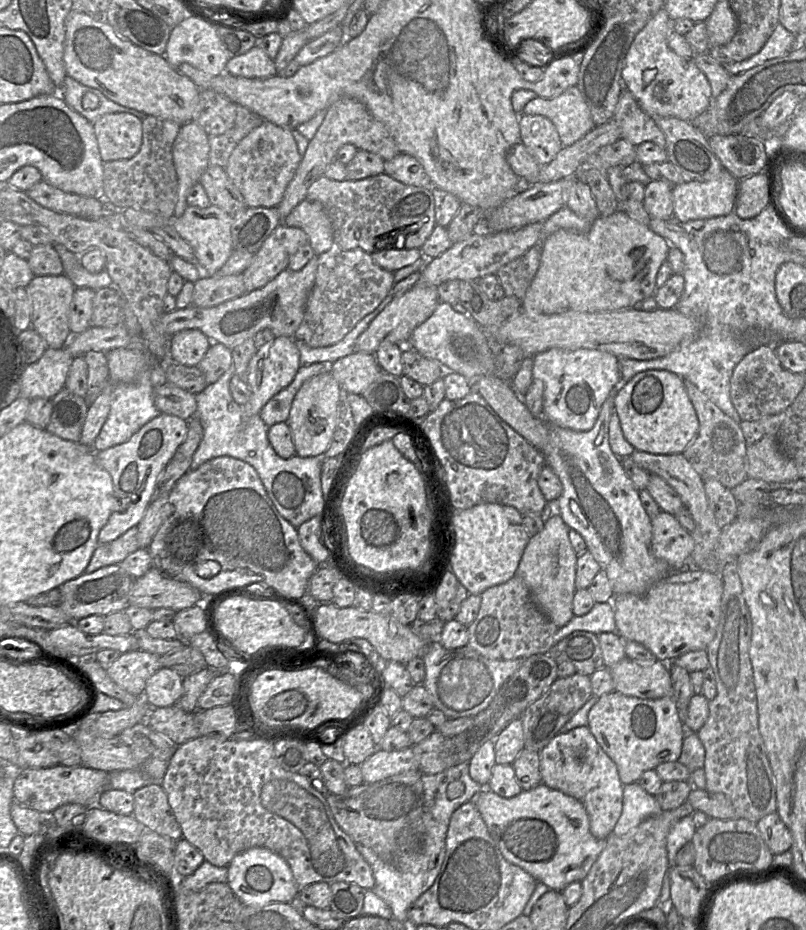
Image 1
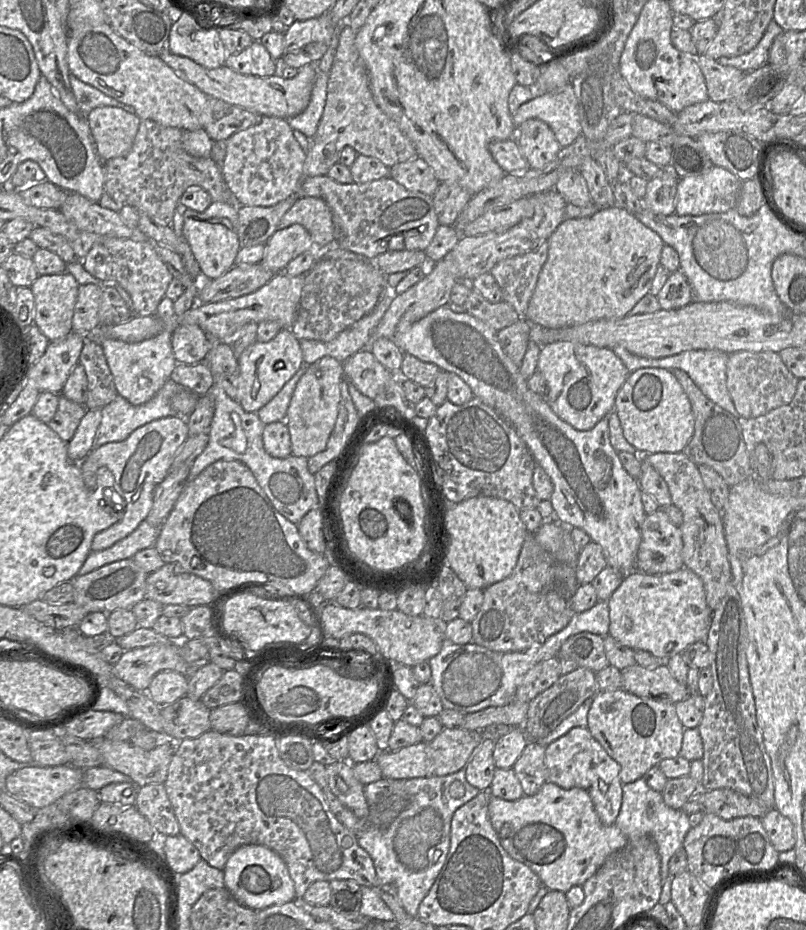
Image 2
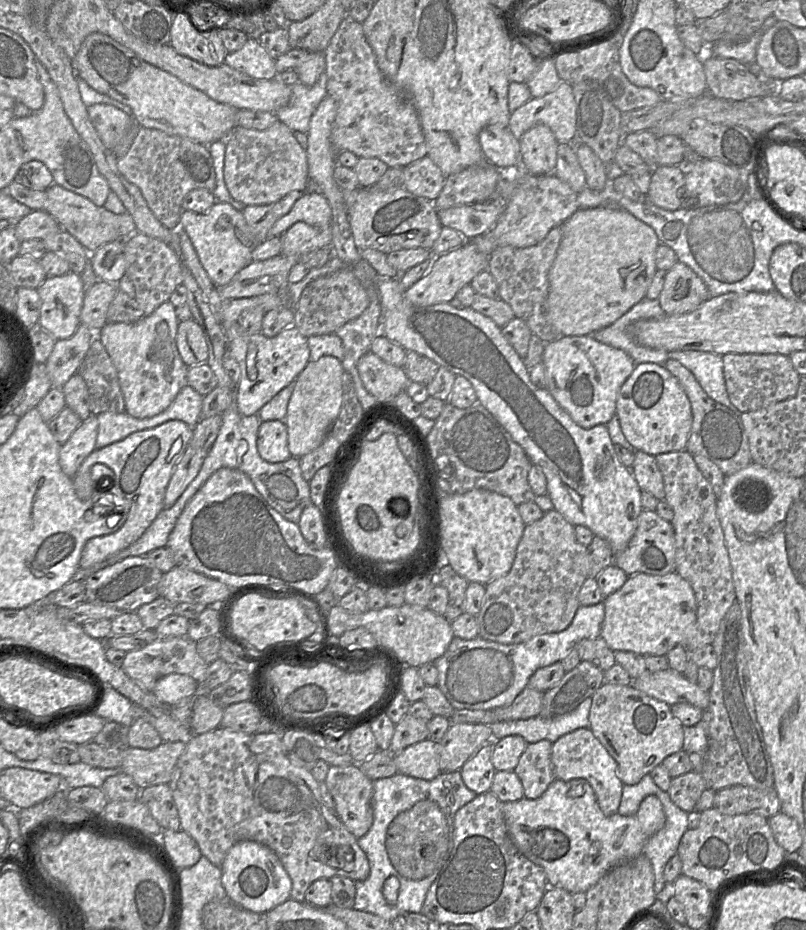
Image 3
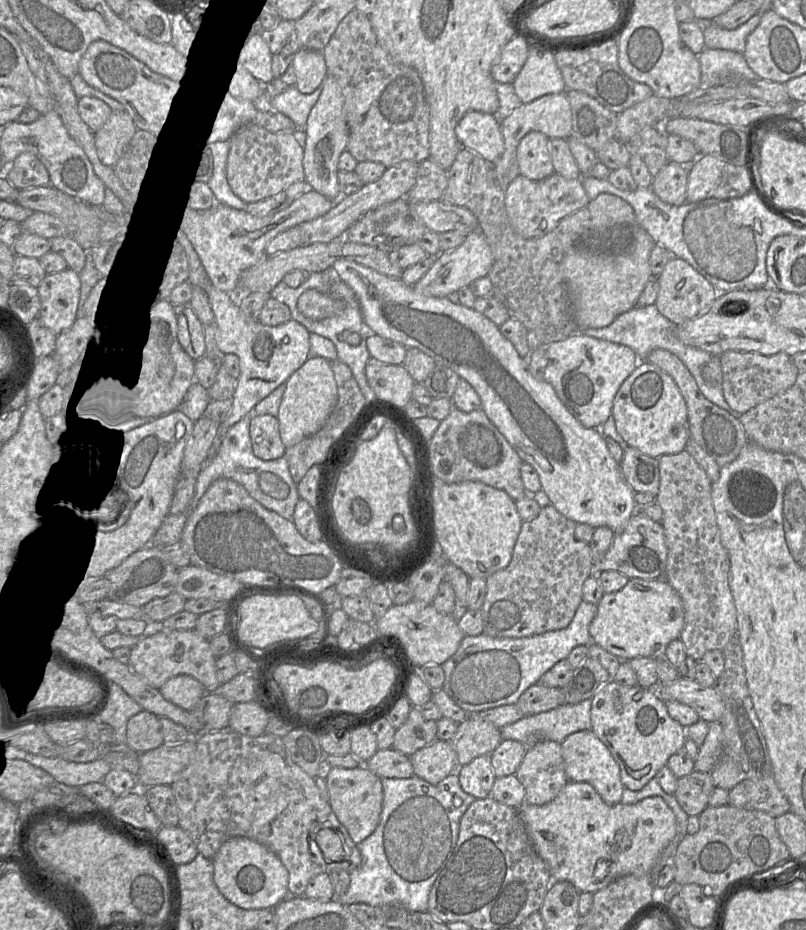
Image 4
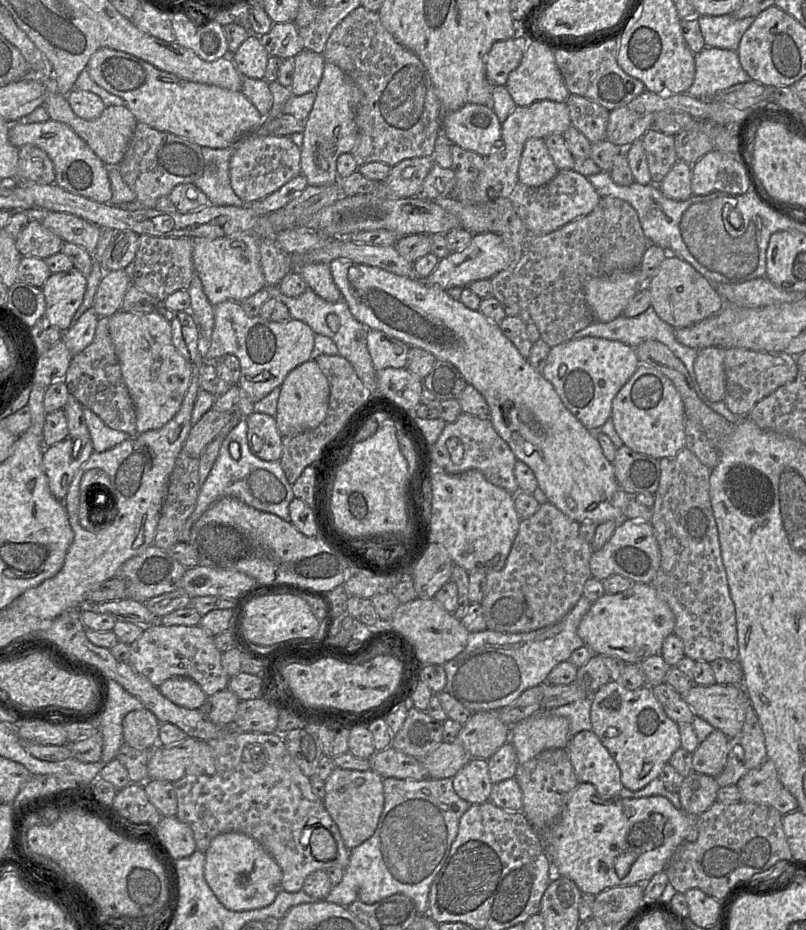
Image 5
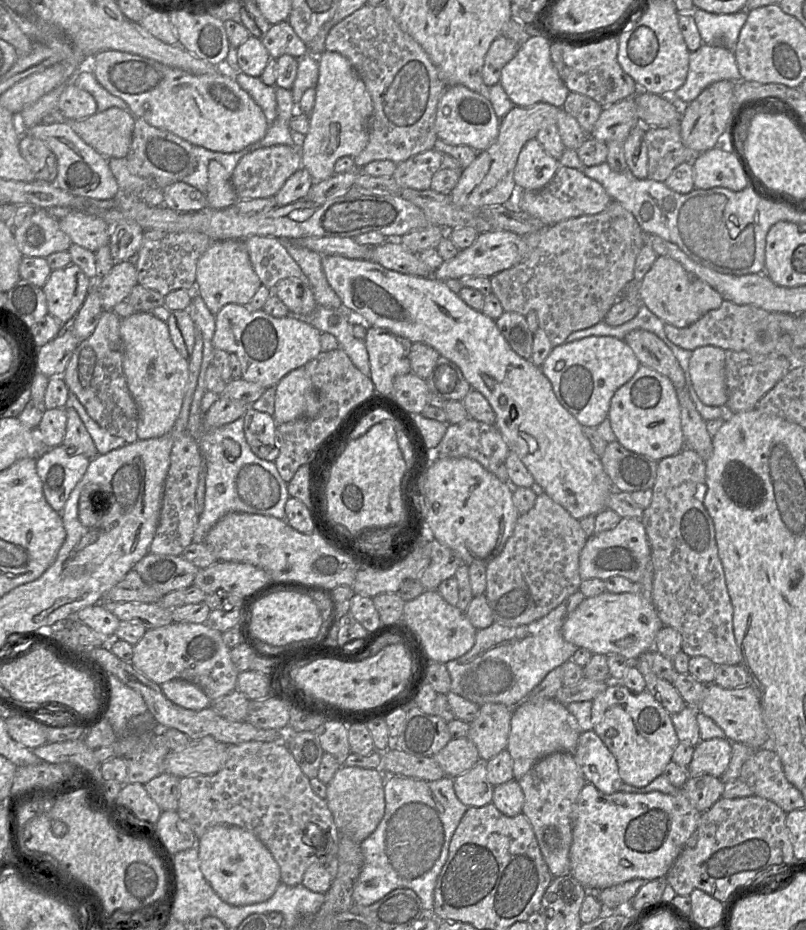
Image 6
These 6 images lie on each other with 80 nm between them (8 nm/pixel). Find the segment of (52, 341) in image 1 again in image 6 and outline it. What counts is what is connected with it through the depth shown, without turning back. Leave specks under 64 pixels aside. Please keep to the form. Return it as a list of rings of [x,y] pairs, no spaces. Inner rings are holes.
[[[75,264],[51,272],[42,290],[48,313],[71,329],[73,318],[95,285],[94,281]]]

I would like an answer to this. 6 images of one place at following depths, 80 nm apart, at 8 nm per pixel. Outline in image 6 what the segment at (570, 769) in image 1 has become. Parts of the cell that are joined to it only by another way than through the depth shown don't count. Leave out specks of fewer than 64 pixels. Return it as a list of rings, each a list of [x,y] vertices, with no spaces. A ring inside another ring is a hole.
[[[593,730],[580,734],[573,757],[587,783],[606,795],[620,791],[622,780],[617,761]]]

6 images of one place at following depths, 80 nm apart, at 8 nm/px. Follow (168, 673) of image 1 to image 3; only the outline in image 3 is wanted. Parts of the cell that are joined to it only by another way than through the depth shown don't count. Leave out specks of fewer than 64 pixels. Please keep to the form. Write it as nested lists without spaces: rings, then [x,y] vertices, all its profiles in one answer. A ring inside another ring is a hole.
[[[172,673],[158,679],[152,690],[166,706],[174,706],[199,691],[199,683],[189,675]]]

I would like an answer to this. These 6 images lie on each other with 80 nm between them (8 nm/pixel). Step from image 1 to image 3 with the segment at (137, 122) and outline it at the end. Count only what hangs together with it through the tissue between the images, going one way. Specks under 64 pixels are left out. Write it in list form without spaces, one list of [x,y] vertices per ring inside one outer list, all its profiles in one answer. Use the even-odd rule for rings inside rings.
[[[110,104],[87,107],[88,117],[104,147],[110,151],[118,144],[133,124],[133,117]]]

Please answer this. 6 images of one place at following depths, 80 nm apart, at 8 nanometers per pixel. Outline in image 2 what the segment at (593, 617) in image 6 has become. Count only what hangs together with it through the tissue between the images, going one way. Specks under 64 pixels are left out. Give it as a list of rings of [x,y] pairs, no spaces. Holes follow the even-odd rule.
[[[682,567],[674,572],[665,574],[647,574],[641,571],[634,571],[633,573],[630,573],[624,577],[624,580],[620,586],[613,592],[607,602],[609,606],[610,619],[608,634],[622,645],[627,646],[634,651],[647,651],[657,658],[661,659],[663,662],[666,662],[672,656],[681,654],[688,646],[695,642],[702,641],[706,643],[706,639],[711,626],[713,611],[707,605],[704,585],[701,578],[687,567]]]

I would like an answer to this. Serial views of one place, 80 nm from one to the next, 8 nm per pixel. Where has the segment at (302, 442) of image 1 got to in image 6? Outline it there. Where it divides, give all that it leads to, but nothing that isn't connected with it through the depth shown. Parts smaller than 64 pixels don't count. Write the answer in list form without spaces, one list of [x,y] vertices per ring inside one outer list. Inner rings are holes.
[[[304,367],[284,376],[275,386],[276,424],[299,418],[315,418],[320,412],[320,402],[312,381]]]

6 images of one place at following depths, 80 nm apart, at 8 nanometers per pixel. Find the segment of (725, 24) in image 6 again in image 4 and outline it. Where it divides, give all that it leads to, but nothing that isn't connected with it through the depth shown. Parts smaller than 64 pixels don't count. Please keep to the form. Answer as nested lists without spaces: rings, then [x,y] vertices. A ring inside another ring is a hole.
[[[757,13],[736,29],[725,29],[712,22],[701,22],[706,48],[735,51],[743,54],[747,37],[756,29],[761,20]]]

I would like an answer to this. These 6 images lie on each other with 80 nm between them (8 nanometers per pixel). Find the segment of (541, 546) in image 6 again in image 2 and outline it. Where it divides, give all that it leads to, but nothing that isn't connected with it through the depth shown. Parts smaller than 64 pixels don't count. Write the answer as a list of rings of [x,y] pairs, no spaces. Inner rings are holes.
[[[560,523],[559,526],[562,528],[562,531],[563,531],[562,548],[560,549],[560,551],[557,553],[557,555],[555,557],[552,557],[544,548],[542,548],[538,544],[538,542],[536,541],[536,539],[534,537],[534,533],[528,533],[524,540],[524,543],[522,545],[522,548],[521,548],[521,551],[520,551],[520,554],[518,557],[518,561],[516,563],[516,566],[515,566],[512,574],[509,577],[507,577],[506,579],[499,581],[497,583],[494,583],[483,590],[484,601],[482,603],[480,611],[478,612],[478,614],[476,615],[474,620],[471,622],[472,629],[473,629],[473,639],[472,639],[473,643],[476,643],[478,645],[481,645],[483,647],[486,647],[490,650],[497,651],[497,652],[525,651],[528,648],[530,648],[532,646],[532,644],[539,644],[539,643],[545,642],[549,636],[558,633],[559,631],[561,631],[568,625],[571,618],[575,614],[575,611],[572,608],[572,598],[573,598],[577,588],[580,585],[576,578],[576,568],[577,568],[578,555],[579,555],[580,549],[575,545],[575,543],[571,537],[571,528],[575,528],[575,527],[566,525],[565,523]],[[550,592],[556,592],[560,597],[565,599],[566,608],[563,611],[556,612],[549,607],[549,605],[547,603],[547,595]]]

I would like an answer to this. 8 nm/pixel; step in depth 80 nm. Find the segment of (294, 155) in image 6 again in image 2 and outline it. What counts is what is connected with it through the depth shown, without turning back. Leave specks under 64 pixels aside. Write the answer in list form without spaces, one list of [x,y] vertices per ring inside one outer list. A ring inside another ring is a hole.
[[[263,116],[258,124],[233,134],[226,143],[227,152],[222,164],[222,173],[239,206],[270,207],[298,195],[307,153],[295,139],[287,119]]]

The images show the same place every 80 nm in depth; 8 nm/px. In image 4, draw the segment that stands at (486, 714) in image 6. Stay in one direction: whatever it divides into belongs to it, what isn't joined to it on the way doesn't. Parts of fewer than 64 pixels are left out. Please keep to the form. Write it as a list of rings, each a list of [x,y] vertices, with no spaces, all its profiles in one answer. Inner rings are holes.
[[[468,719],[458,724],[458,729],[450,741],[455,750],[459,766],[464,766],[474,758],[491,754],[501,743],[500,729],[484,719]]]

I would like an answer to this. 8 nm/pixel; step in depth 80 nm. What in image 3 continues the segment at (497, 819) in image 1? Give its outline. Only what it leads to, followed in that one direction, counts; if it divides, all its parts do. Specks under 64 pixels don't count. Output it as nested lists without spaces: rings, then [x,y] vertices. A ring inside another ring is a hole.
[[[556,779],[538,799],[504,802],[502,811],[513,843],[544,869],[548,887],[560,887],[571,894],[586,892],[613,867],[640,856],[646,841],[666,821],[663,805],[654,795],[641,802],[635,815],[604,815],[585,779]]]

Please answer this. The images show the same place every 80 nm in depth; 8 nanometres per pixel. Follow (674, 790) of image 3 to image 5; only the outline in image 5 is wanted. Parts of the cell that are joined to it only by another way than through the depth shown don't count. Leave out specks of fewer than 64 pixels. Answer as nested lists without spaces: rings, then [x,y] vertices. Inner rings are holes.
[[[689,774],[678,791],[681,809],[689,816],[698,817],[716,801],[719,789],[720,786],[712,776]]]

